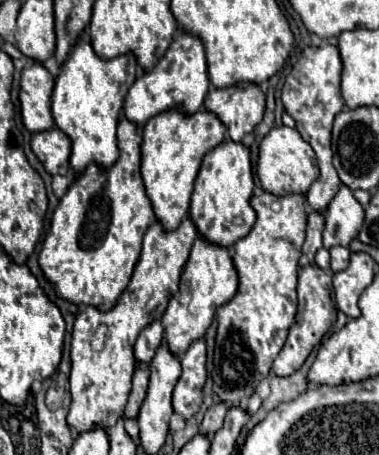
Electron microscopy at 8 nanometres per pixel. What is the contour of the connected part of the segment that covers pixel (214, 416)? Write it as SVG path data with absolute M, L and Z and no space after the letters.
M213 403L207 413L205 413L205 419L201 423L201 433L205 435L213 435L217 429L221 429L223 425L223 419L225 419L225 413L227 413L227 403Z

